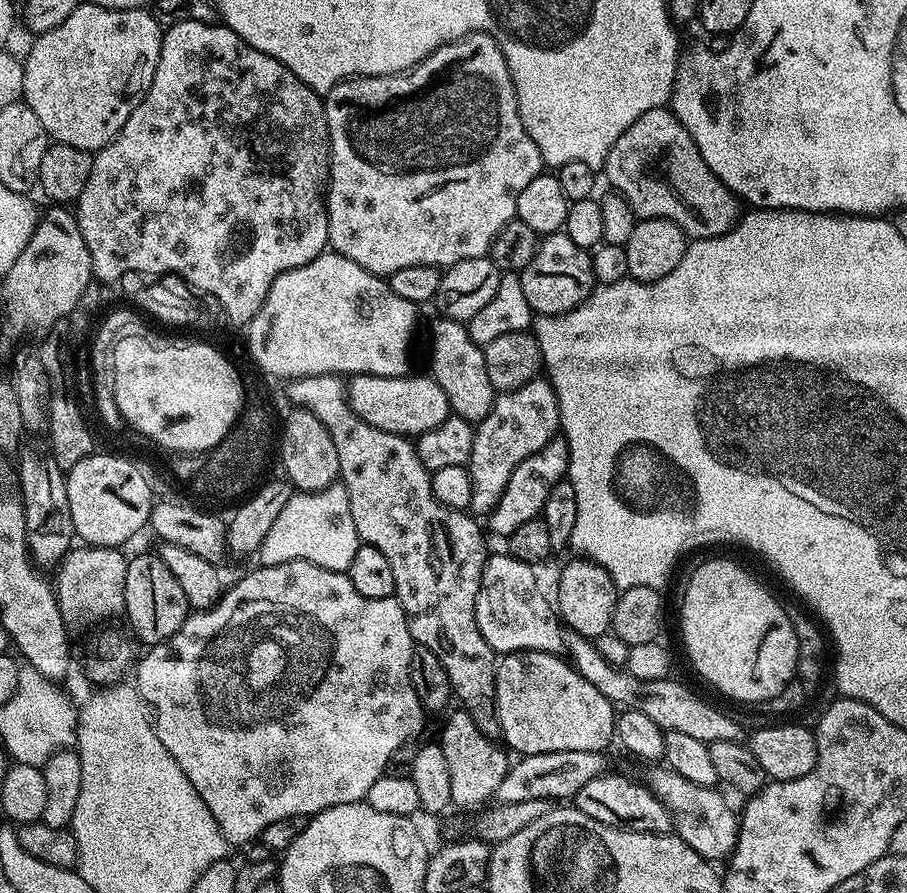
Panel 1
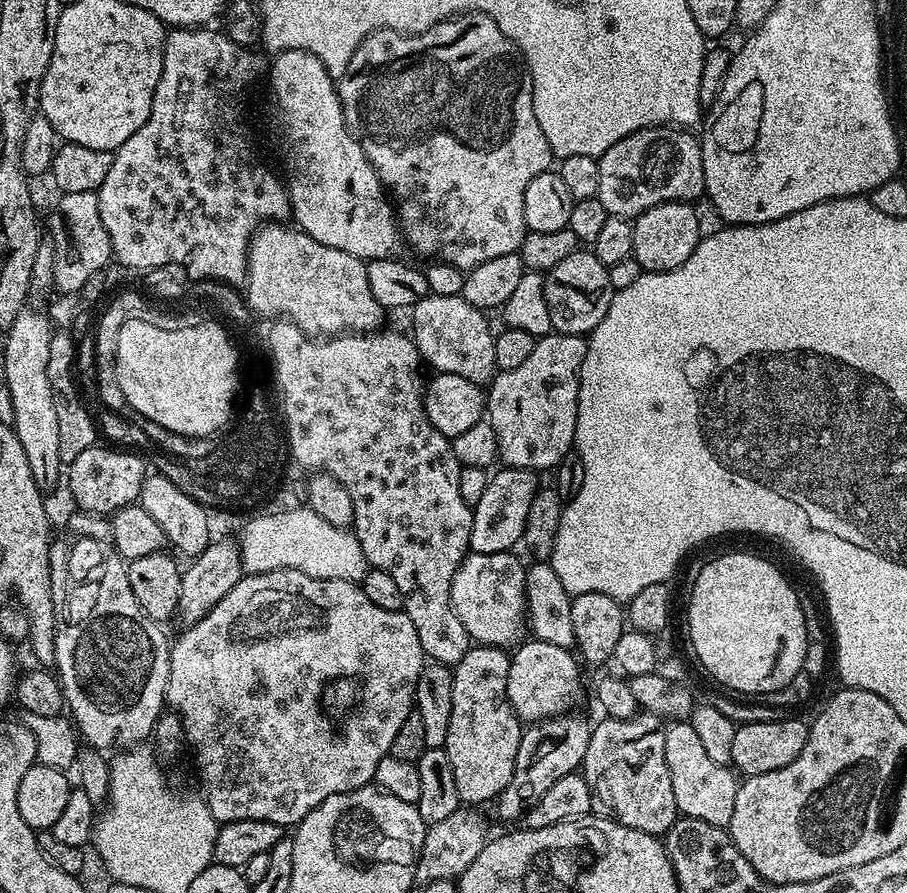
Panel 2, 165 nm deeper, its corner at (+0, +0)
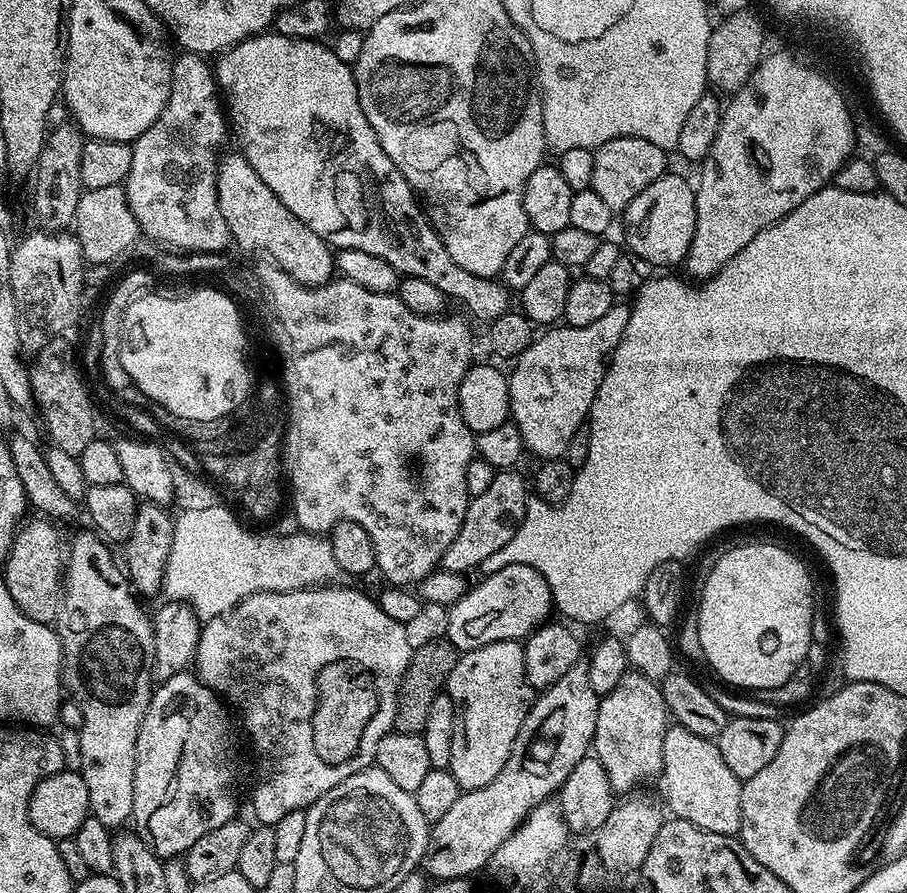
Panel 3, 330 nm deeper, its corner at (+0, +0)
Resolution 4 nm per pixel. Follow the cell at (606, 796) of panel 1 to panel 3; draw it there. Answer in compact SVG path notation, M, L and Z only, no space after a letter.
M630 670L618 682L610 694L600 698L598 706L598 726L594 730L592 748L606 770L613 792L632 794L639 784L647 780L655 781L662 770L662 742L670 727L668 707L664 701L661 685L643 676L641 672Z

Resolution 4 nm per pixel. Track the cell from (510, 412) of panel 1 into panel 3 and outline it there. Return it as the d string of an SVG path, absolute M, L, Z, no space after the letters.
M616 302L602 318L590 322L590 326L552 326L535 337L529 348L511 365L512 372L507 373L510 386L511 423L518 426L518 434L522 434L522 442L529 453L537 456L537 461L558 460L563 457L566 446L570 446L570 438L585 427L588 411L592 409L594 398L598 394L598 386L602 386L602 378L608 369L614 350L626 330L626 322L630 308L627 303Z

